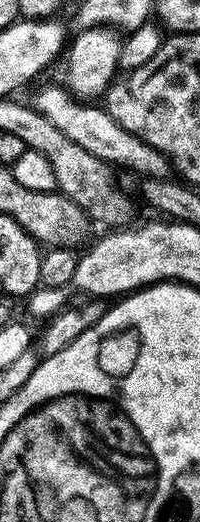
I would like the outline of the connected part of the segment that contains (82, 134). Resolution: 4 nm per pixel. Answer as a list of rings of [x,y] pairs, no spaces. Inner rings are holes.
[[[62,87],[40,90],[32,100],[32,105],[58,127],[68,139],[78,143],[80,147],[84,147],[85,151],[106,161],[110,166],[123,165],[126,169],[146,173],[142,175],[157,174],[154,172],[157,171],[158,160],[160,160],[158,150],[144,143],[136,135],[124,131],[124,127],[120,127],[120,123],[116,123],[116,119],[112,119],[112,115],[107,113],[105,108],[94,103],[83,103]]]

